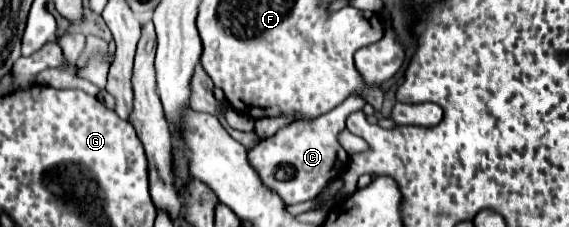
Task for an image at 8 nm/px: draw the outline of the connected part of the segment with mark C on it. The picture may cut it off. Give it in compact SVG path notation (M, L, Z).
M349 95L349 101L337 105L333 111L311 119L297 121L287 127L281 127L275 135L259 141L247 155L249 165L257 171L257 175L265 181L273 193L277 193L285 205L295 205L303 201L311 201L319 195L319 191L327 185L327 181L339 177L347 165L347 153L339 145L337 135L345 129L345 119L361 111L365 99L361 95Z

